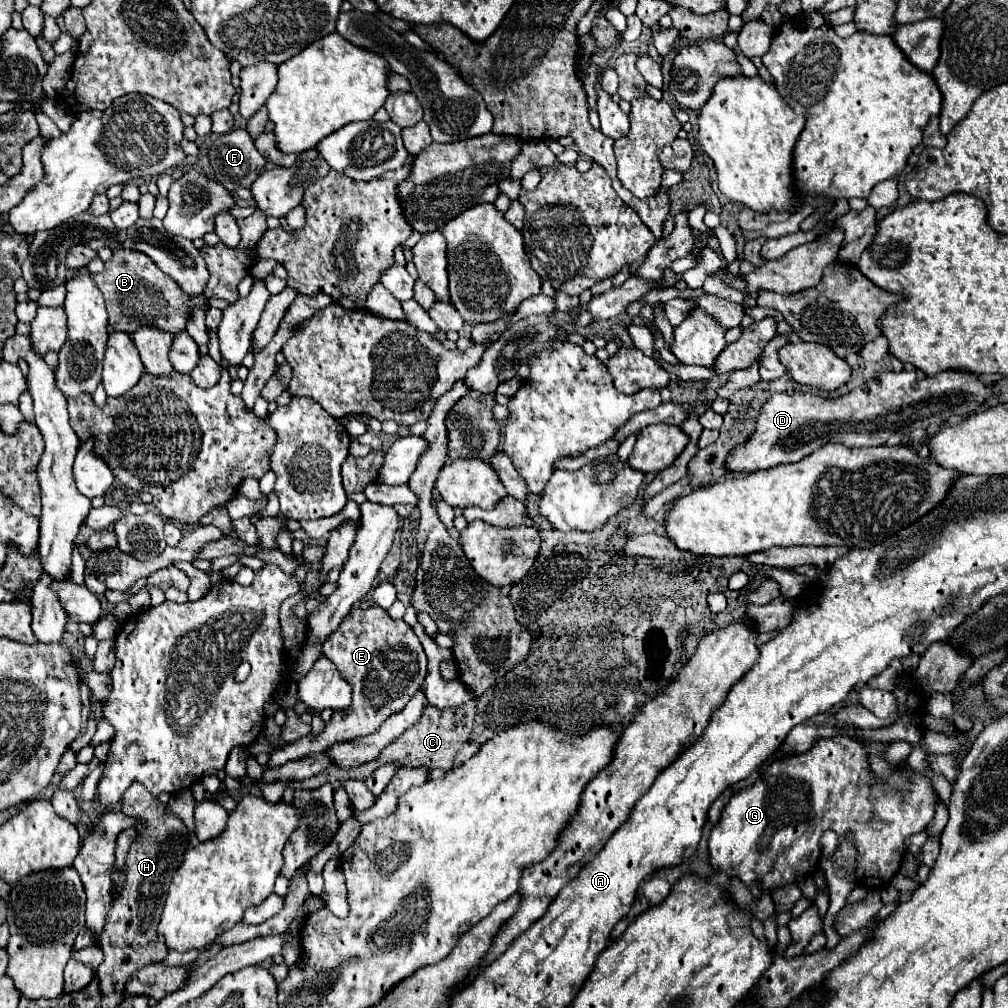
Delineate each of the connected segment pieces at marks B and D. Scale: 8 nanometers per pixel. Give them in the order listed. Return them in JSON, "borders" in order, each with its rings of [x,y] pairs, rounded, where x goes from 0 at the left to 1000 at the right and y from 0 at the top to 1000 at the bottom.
{"borders":[[[[117,246],[113,248],[113,256],[103,262],[103,270],[91,272],[95,284],[103,292],[105,308],[109,313],[109,323],[119,329],[133,329],[141,323],[157,323],[169,331],[177,331],[185,325],[185,317],[192,304],[204,304],[204,294],[187,294],[179,288],[179,284],[165,274],[145,252],[135,248]]],[[[899,365],[895,369],[873,369],[869,375],[861,377],[859,381],[847,385],[845,389],[841,389],[829,397],[813,395],[813,393],[808,393],[802,389],[768,391],[758,399],[744,437],[728,442],[724,446],[718,462],[724,468],[736,468],[736,470],[762,466],[762,464],[768,464],[774,460],[794,458],[798,452],[806,450],[808,446],[812,446],[819,438],[835,438],[839,442],[875,442],[883,435],[897,433],[901,429],[907,429],[909,425],[921,427],[923,423],[925,425],[935,423],[946,411],[948,413],[960,413],[974,399],[978,399],[982,389],[984,389],[984,381],[982,379],[974,381],[970,377],[970,373],[966,373],[966,371],[956,371],[956,369],[948,371],[946,367],[938,367],[938,369],[933,369],[931,373],[923,375],[923,373],[911,371],[911,367],[907,367],[907,365]]]]}

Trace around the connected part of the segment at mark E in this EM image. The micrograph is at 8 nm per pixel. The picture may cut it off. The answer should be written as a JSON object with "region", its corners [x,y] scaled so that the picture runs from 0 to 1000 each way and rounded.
{"region":[[[367,601],[365,605],[349,605],[337,623],[323,633],[319,639],[319,649],[333,659],[339,673],[349,681],[349,698],[343,704],[333,704],[317,728],[306,728],[278,744],[272,744],[268,748],[268,762],[276,762],[288,754],[308,748],[317,748],[329,738],[369,728],[387,708],[403,700],[413,685],[419,683],[423,673],[425,653],[411,625],[407,621],[395,621],[395,615],[385,613],[383,605],[377,605],[375,601]]]}

